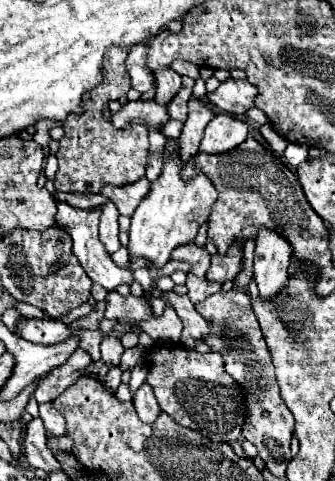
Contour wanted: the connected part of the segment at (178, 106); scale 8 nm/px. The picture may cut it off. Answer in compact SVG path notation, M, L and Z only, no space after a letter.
M180 88L180 90L178 90L178 94L174 96L174 100L172 100L170 106L168 106L170 118L180 120L180 122L186 120L186 104L188 104L190 96L192 96L192 90L188 90L188 88Z

